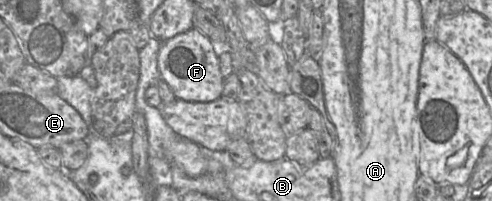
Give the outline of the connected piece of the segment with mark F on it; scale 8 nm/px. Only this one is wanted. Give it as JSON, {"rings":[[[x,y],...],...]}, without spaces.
{"rings":[[[197,28],[163,41],[158,53],[160,78],[171,88],[177,99],[189,102],[212,102],[222,97],[223,76],[219,67],[219,50]]]}

